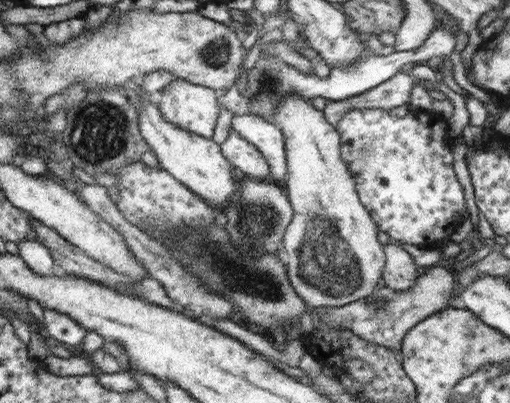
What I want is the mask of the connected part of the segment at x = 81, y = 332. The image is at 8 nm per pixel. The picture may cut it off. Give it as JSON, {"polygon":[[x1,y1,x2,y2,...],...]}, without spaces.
{"polygon":[[44,309,43,325,54,340,68,346,79,346,88,333,67,314,60,314,57,310]]}

